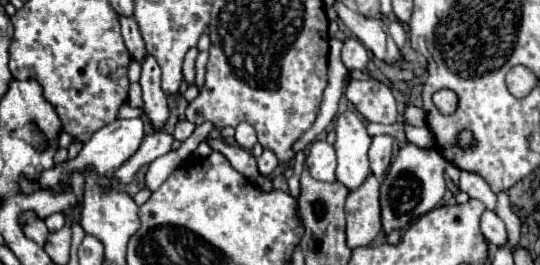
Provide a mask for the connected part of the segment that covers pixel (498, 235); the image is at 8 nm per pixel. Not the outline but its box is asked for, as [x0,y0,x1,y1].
[481,210,507,246]

